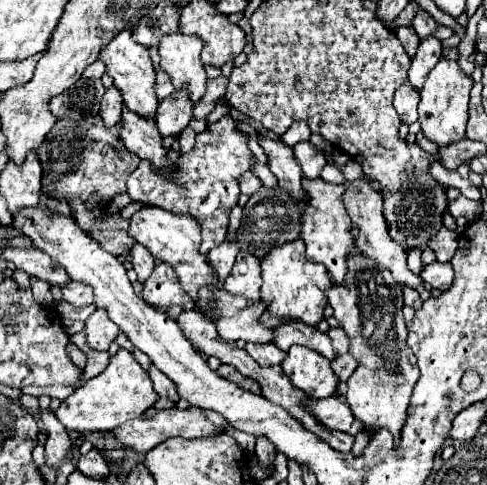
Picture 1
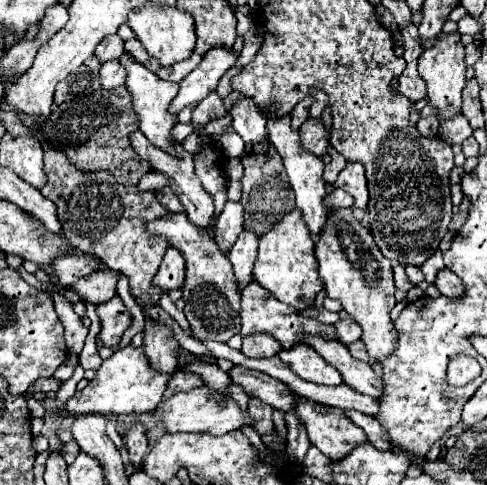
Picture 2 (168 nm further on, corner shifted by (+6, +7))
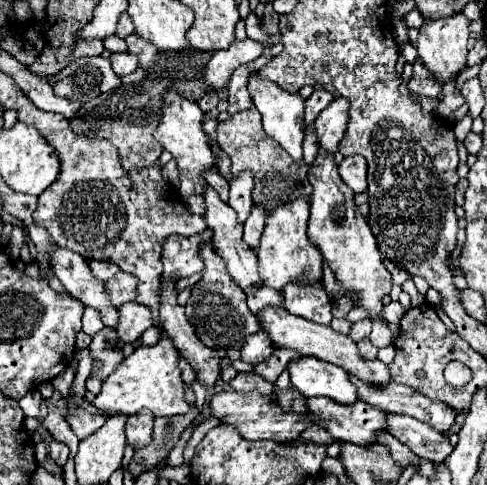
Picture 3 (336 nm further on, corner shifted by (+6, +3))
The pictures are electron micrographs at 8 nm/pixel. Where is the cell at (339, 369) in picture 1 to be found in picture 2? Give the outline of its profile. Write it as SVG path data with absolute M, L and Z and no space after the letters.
M362 340L352 342L352 344L348 346L348 350L350 350L350 354L352 354L354 358L358 358L358 360L362 360L362 362L370 362L370 356L368 356L366 346L364 346L364 342L362 342Z

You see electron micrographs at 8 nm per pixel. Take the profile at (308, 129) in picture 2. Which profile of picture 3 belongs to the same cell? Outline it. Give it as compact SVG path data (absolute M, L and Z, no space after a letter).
M336 98L314 120L316 138L318 138L320 148L324 148L326 152L336 152L338 142L344 136L346 124L348 124L348 100Z

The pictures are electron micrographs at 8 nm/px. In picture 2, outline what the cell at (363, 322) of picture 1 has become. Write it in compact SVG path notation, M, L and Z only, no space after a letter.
M340 208L340 212L332 212L332 216L328 216L328 224L324 224L324 232L320 232L316 240L314 254L320 264L320 278L324 280L328 296L342 302L344 310L362 326L362 342L366 344L370 362L384 362L396 348L398 338L388 316L396 304L390 260L382 256L370 230L354 218L350 208Z

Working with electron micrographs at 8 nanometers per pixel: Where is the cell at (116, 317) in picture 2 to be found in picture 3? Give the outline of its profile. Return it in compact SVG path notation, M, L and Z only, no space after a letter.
M126 302L118 306L118 312L120 320L116 332L124 344L134 344L140 338L140 334L152 326L152 316L148 316L148 308L136 302Z

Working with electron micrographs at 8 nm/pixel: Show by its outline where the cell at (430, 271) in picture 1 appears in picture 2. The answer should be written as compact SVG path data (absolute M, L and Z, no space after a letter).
M442 270L438 274L438 280L436 280L436 288L444 294L444 296L460 296L460 292L464 292L464 284L460 284L460 278L456 274L452 274L450 270Z

